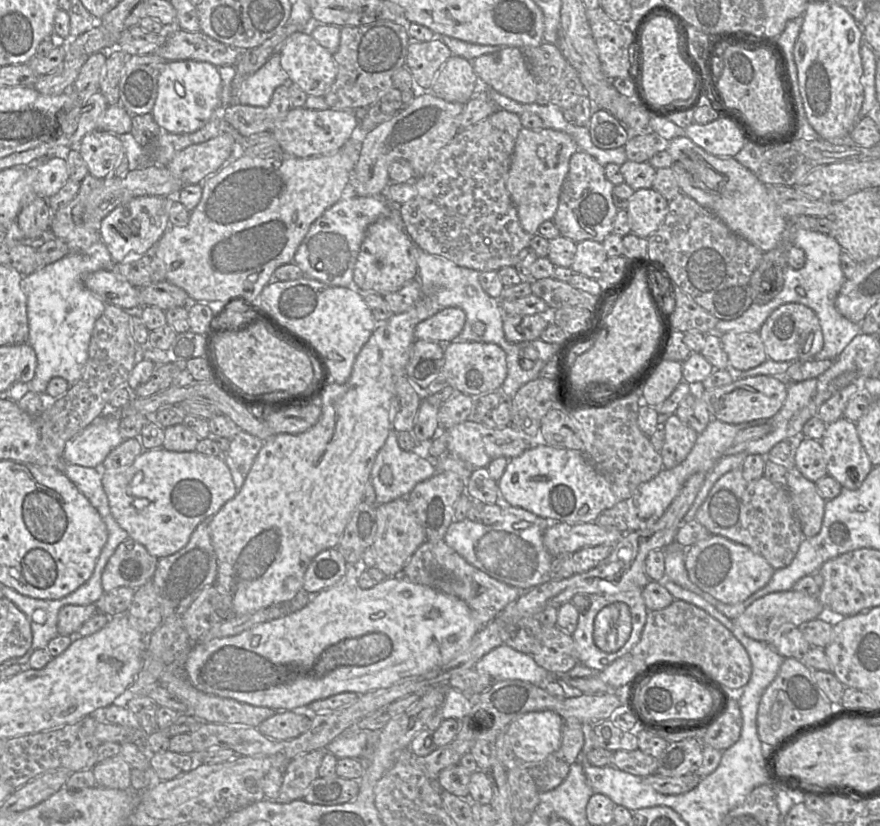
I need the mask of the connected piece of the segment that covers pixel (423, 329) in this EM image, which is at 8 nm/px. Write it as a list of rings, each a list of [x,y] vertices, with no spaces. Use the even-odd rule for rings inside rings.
[[[447,307],[418,323],[414,329],[415,340],[431,340],[441,344],[452,342],[462,331],[466,322],[464,311]]]

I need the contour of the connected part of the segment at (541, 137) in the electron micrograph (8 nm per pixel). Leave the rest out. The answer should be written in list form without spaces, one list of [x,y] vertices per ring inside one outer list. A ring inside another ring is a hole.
[[[522,127],[518,133],[506,181],[509,196],[517,209],[523,230],[533,236],[539,226],[553,220],[559,203],[560,191],[568,173],[569,160],[578,150],[574,139],[565,132]]]

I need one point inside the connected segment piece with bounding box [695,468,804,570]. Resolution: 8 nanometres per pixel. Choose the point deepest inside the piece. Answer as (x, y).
(759, 514)

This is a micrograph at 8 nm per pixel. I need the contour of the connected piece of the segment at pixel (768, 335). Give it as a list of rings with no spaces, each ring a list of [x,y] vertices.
[[[787,303],[775,309],[762,325],[759,336],[768,358],[776,362],[815,361],[812,358],[823,348],[823,334],[817,315],[800,303]]]

